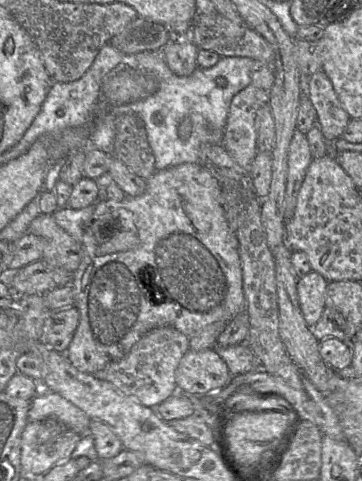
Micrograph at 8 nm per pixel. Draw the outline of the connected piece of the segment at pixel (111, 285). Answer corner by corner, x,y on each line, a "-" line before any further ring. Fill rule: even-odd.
183,163
163,170
156,170
153,175
146,180
144,192
138,196
132,197
125,194
124,198
120,201
96,200
94,203
80,209
72,209
68,206
64,206
57,208
56,211
52,213
57,225
79,242
82,251
81,262
78,268
73,272
73,279
69,283
74,288
74,306
79,311
79,323
67,351
63,353
75,368
85,373
95,374
104,369
111,362
123,358
143,335
154,328
163,326
173,327
189,338
193,336
196,331
200,331
209,324
217,321
229,322
238,314
246,311
239,242
235,233
229,227
224,210
220,204
220,196
220,184
205,167
200,163
-
123,231
136,232
139,238
138,246
129,251
102,254
102,244
108,241
113,233
115,235

